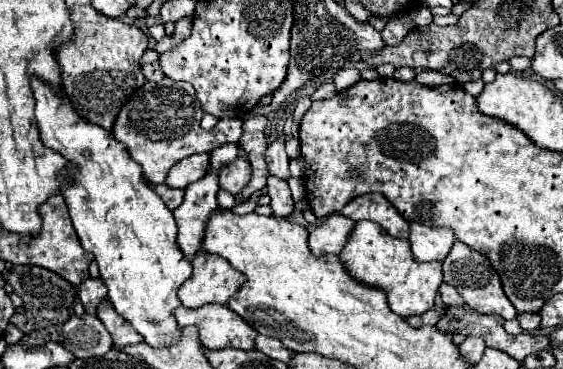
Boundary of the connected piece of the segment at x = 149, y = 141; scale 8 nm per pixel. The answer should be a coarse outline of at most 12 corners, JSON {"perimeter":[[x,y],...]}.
{"perimeter":[[145,82],[111,134],[153,184],[185,156],[237,144],[241,118],[199,126],[187,82]]}

